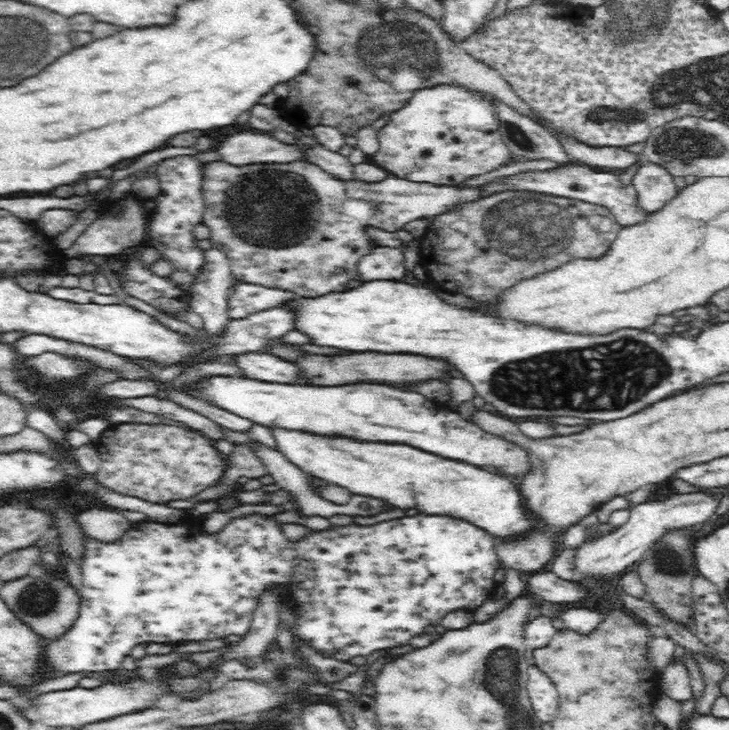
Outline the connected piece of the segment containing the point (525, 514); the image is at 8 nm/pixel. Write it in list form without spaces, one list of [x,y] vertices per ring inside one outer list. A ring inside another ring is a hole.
[[[271,426],[275,450],[288,462],[329,484],[346,488],[352,495],[382,501],[392,510],[411,510],[426,516],[446,516],[467,522],[500,542],[516,543],[540,528],[540,519],[530,512],[520,484],[492,470],[438,456],[408,443],[362,442],[340,434],[318,434]]]

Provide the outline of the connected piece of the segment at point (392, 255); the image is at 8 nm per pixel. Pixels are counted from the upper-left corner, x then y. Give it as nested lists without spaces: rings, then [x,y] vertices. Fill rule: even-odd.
[[[375,246],[356,266],[359,279],[364,282],[374,280],[404,280],[406,266],[404,265],[403,249],[390,246]]]

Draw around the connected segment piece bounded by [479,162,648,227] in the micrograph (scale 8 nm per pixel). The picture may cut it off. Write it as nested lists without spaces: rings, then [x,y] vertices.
[[[578,162],[560,164],[555,169],[528,170],[528,172],[518,172],[518,174],[512,174],[512,176],[502,176],[500,180],[483,184],[479,196],[486,198],[504,192],[544,193],[583,200],[608,209],[618,223],[624,227],[639,223],[648,216],[648,212],[644,212],[636,206],[637,192],[634,186],[624,184],[616,174],[592,171],[588,165]]]

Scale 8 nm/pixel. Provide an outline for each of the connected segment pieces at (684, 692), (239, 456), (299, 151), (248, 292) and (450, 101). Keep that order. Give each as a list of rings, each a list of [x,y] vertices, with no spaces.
[[[673,659],[672,664],[658,676],[659,693],[665,694],[674,702],[688,702],[695,698],[692,693],[690,679],[685,666],[678,659]]]
[[[235,444],[234,451],[226,457],[227,470],[221,479],[221,482],[213,489],[202,494],[198,494],[194,499],[195,503],[214,502],[226,496],[233,496],[234,492],[230,492],[239,478],[262,478],[268,476],[268,467],[264,466],[264,461],[251,452],[250,447],[246,444]]]
[[[242,132],[234,134],[220,144],[220,154],[224,162],[246,166],[258,162],[270,164],[290,164],[290,162],[308,162],[308,152],[302,144],[286,144],[266,134]]]
[[[238,282],[229,294],[228,313],[232,320],[246,318],[254,312],[280,308],[288,302],[296,302],[296,298],[299,297],[294,291],[278,287]]]
[[[444,83],[415,90],[406,106],[387,116],[388,123],[378,132],[380,150],[374,154],[374,162],[394,177],[436,186],[457,186],[468,178],[498,169],[511,155],[499,131],[496,107],[482,93],[474,93],[458,84]]]

